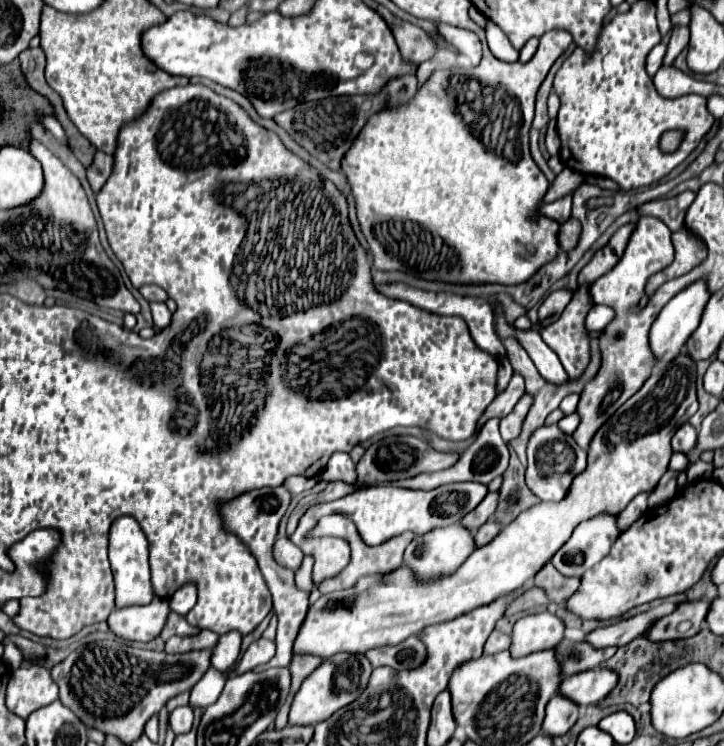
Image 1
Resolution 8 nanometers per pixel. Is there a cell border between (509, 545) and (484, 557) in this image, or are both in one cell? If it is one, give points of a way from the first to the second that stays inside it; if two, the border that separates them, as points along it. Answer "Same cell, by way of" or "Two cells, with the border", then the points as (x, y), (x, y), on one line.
Same cell, by way of (494, 550)

